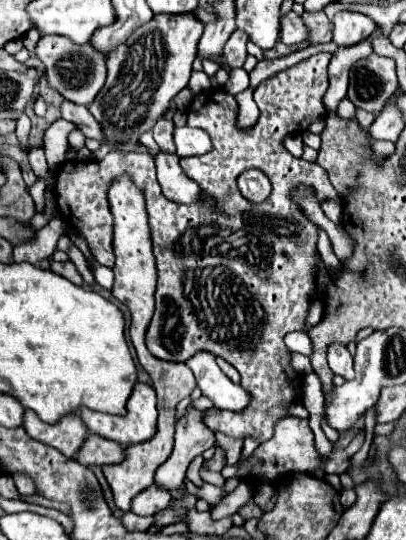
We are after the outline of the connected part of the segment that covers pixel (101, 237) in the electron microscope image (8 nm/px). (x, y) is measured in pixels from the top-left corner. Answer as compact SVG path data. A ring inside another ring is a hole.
M319 52L263 80L253 94L261 114L251 128L237 126L239 106L229 92L207 90L195 96L187 126L209 132L213 150L203 156L181 158L179 164L203 192L223 206L223 214L205 210L201 204L181 206L169 202L153 176L153 160L149 154L125 154L111 148L103 160L67 160L57 172L55 198L63 222L71 222L87 240L96 261L109 268L115 264L113 214L107 200L111 182L127 174L133 184L143 190L157 266L157 304L147 332L151 354L161 360L185 362L195 350L211 350L239 370L241 386L251 394L249 406L241 412L224 410L204 417L206 426L217 432L217 444L225 452L225 464L239 460L239 450L247 436L260 442L269 440L273 422L279 416L287 416L285 406L301 396L303 380L289 364L291 352L283 344L283 336L293 330L307 330L303 318L309 308L309 292L317 272L313 258L317 226L291 202L291 186L313 186L319 200L335 198L341 202L341 198L331 186L327 172L315 162L291 156L283 140L291 132L301 130L303 124L311 126L313 120L327 116L323 96L329 88L329 60L329 52ZM247 168L263 170L273 184L273 192L261 204L245 200L237 190L237 176Z

